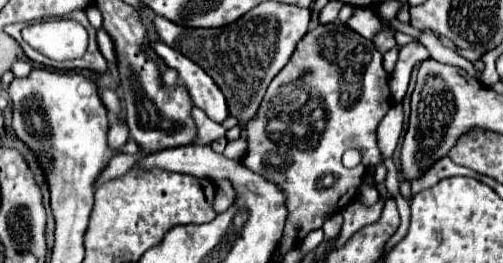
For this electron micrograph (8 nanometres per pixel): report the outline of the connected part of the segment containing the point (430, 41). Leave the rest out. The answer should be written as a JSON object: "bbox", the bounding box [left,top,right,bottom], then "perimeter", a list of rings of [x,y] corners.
{"bbox":[418,30,481,80],"perimeter":[[[423,30],[418,40],[429,50],[431,58],[444,64],[458,66],[468,71],[472,77],[480,80],[481,72],[476,70],[469,60],[443,46],[432,30]]]}

